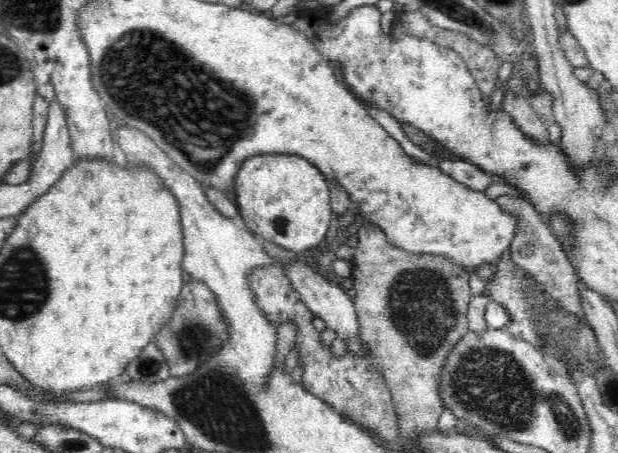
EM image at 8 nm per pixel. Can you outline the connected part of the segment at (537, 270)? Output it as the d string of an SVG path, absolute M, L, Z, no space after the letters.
M499 196L495 202L499 204L503 211L517 217L517 232L515 232L515 238L512 238L511 246L509 246L509 253L511 253L513 263L519 265L532 278L535 278L542 285L546 294L549 294L551 298L556 300L565 311L575 313L577 317L587 321L576 285L578 276L575 274L575 269L573 269L571 263L569 263L569 258L565 256L560 242L553 234L549 215L543 216L543 213L539 213L525 199Z

